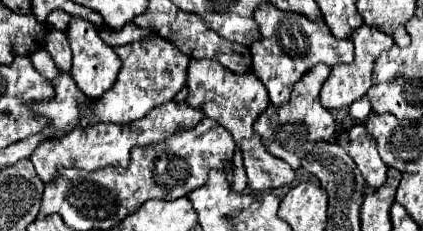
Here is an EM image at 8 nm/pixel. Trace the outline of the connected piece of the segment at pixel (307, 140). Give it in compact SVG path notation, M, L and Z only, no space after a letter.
M317 63L315 67L311 67L311 71L307 71L295 83L289 103L285 103L283 107L273 107L269 103L269 107L259 115L259 119L253 125L253 131L261 137L261 143L265 145L265 149L271 155L287 161L293 169L301 167L303 155L307 155L307 151L311 151L315 141L319 141L319 139L335 141L333 115L319 103L319 87L323 85L323 79L329 75L329 71L331 71L331 67L327 67L325 63Z

